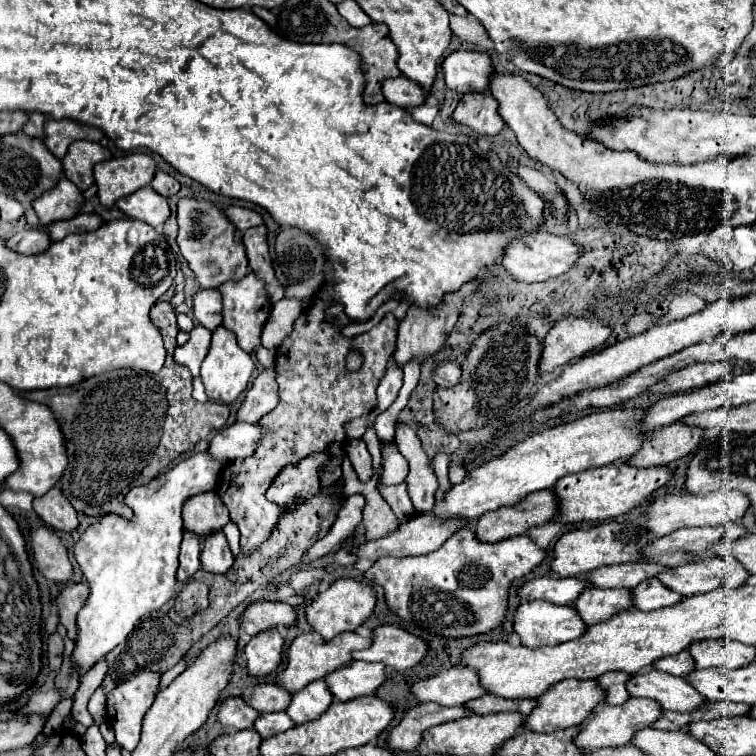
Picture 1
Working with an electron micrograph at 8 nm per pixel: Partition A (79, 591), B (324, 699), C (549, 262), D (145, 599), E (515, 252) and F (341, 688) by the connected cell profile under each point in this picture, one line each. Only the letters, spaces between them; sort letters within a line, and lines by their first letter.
A
B
C E
D
F

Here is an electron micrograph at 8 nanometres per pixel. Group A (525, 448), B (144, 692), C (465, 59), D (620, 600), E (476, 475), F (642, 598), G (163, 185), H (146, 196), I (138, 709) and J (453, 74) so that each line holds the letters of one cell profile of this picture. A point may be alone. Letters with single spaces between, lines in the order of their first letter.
A E
B I
C J
D
F
G
H

